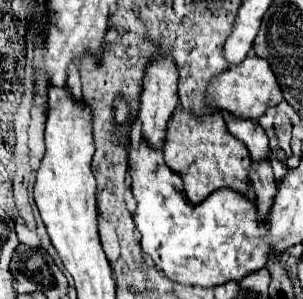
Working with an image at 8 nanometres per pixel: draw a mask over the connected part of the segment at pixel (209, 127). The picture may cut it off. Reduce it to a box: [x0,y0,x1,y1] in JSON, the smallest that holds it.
[164,109,250,203]

